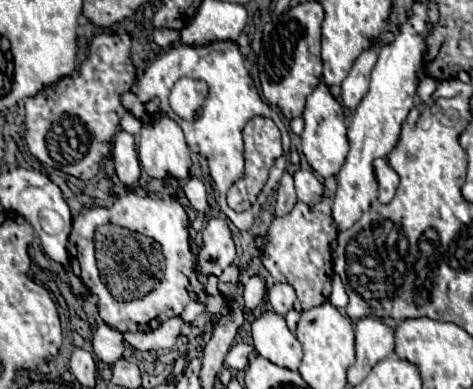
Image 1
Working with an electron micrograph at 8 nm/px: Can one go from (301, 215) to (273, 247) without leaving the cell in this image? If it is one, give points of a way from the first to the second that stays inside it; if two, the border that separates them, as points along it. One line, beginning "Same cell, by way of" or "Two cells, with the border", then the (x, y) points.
Same cell, by way of (285, 233)

